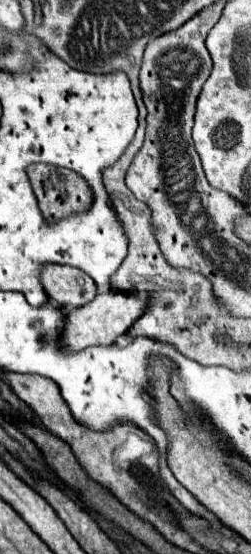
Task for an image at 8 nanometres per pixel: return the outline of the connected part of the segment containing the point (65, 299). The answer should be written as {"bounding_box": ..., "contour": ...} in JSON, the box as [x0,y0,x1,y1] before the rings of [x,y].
{"bounding_box":[42,265,96,307],"contour":[[[46,265],[42,283],[48,297],[60,307],[82,307],[96,297],[96,283],[74,267]]]}

